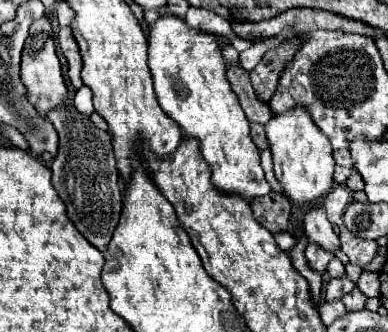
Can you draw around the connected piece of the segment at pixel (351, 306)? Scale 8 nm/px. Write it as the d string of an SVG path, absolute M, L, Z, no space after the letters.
M356 287L352 293L348 293L348 295L344 295L344 305L346 305L346 309L348 311L362 311L362 309L366 309L366 297L362 295L362 291Z

